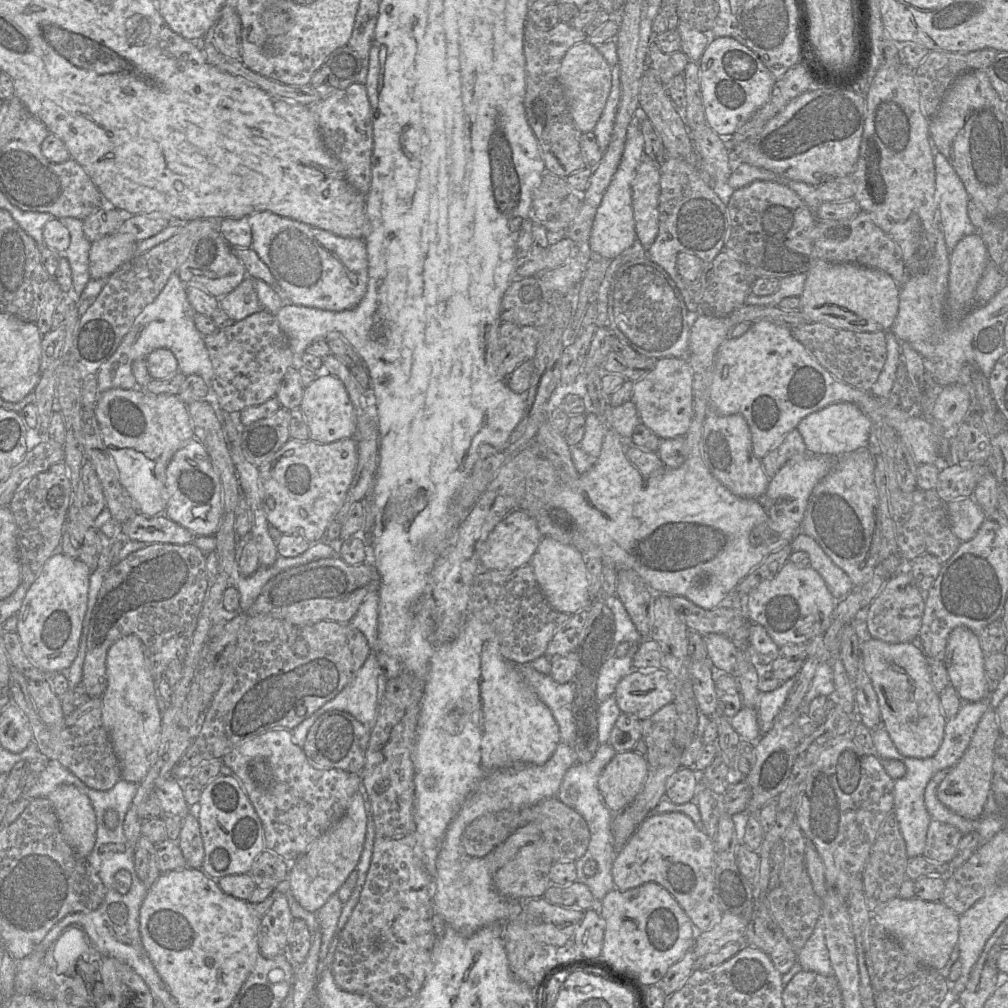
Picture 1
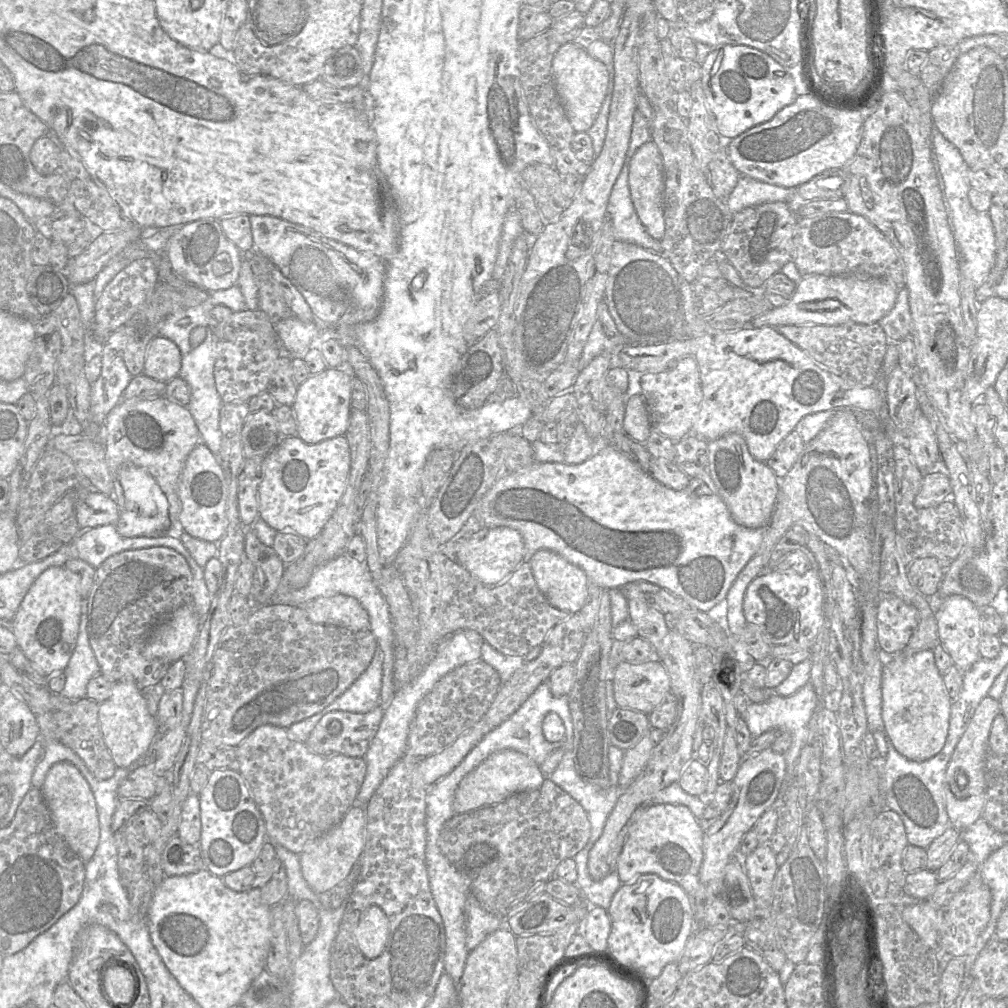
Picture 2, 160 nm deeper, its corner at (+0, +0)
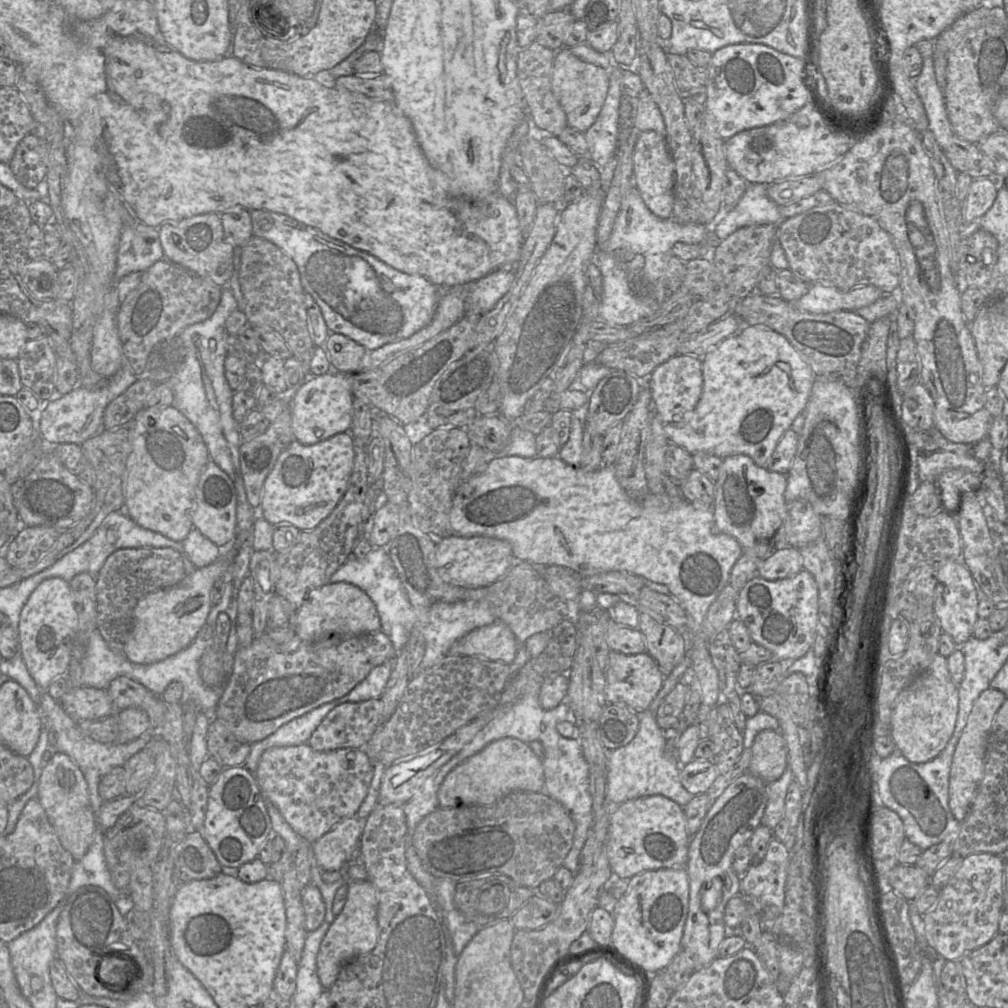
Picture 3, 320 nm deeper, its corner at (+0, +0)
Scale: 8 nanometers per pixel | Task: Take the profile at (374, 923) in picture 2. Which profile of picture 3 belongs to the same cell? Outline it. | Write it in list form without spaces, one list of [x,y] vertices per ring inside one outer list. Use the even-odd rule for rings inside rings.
[[[349,881],[347,899],[324,936],[317,954],[317,974],[325,990],[336,981],[342,967],[351,960],[370,953],[377,944],[378,924],[376,890],[368,881]]]

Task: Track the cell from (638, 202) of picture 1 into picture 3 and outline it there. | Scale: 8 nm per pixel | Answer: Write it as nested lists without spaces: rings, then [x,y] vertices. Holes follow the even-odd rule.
[[[652,130],[638,134],[633,150],[633,178],[634,186],[647,208],[660,219],[670,218],[673,207],[674,163],[664,136]]]

